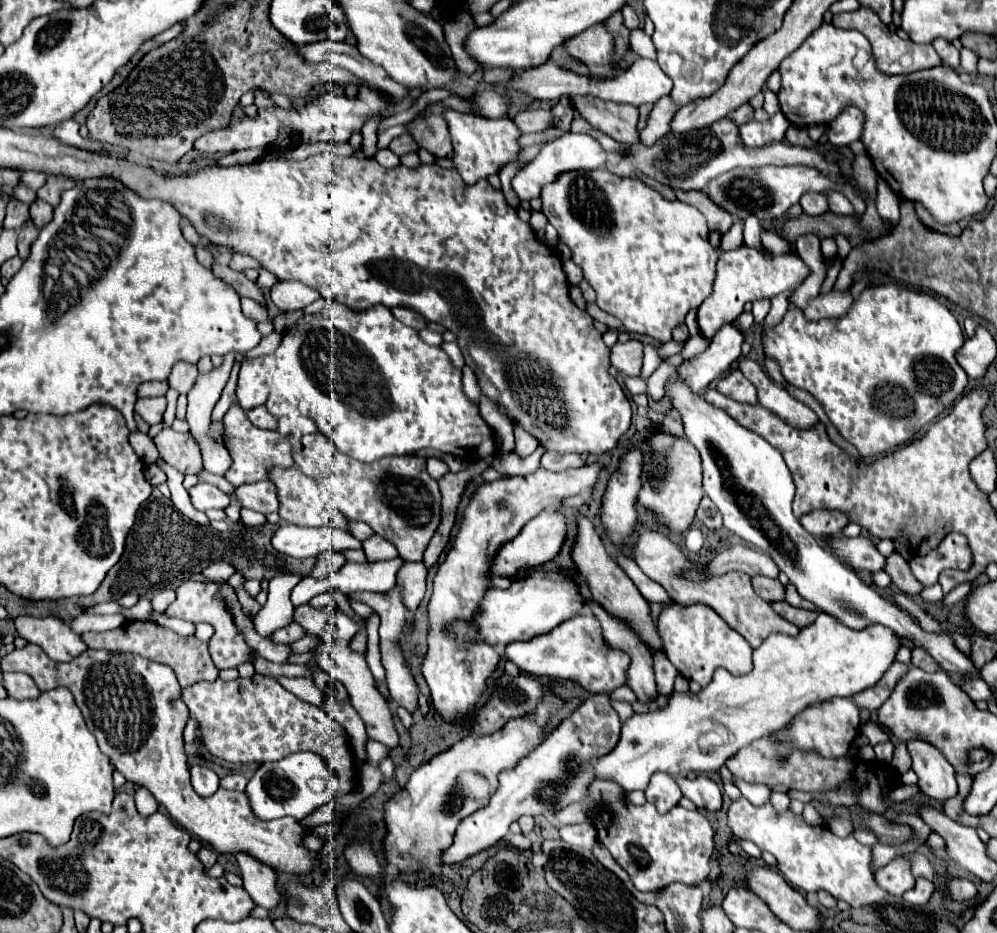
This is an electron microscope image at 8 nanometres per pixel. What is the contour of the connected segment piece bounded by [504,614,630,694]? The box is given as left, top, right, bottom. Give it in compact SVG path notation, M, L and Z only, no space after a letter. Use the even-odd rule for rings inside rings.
M578 614L554 630L534 636L526 642L512 642L504 650L506 660L514 662L520 672L530 674L534 678L562 678L562 680L576 680L586 690L598 694L598 692L612 692L614 688L622 686L626 682L626 668L630 664L630 658L626 652L612 650L606 646L602 638L602 630L598 620L594 620L592 614L584 616Z

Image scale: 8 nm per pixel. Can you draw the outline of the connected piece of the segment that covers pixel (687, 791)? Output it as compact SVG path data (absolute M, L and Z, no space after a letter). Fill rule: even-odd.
M676 776L676 784L680 786L682 794L690 798L698 808L704 810L720 810L722 806L722 792L718 784L706 776L696 776L696 778L686 778L686 776Z

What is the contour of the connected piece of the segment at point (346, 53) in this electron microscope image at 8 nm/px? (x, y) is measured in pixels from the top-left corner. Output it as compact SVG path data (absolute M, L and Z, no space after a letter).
M324 40L324 42L314 42L308 46L298 48L298 52L310 60L310 62L330 62L334 66L346 68L352 74L356 74L360 80L374 84L388 94L392 94L396 100L404 100L408 96L408 90L402 90L380 66L374 66L368 58L364 58L356 46L348 42L334 42L334 40Z

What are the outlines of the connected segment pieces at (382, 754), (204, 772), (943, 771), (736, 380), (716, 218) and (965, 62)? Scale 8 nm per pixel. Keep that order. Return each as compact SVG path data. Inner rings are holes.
M372 738L366 740L366 756L368 756L366 764L370 764L372 768L378 768L380 762L388 758L388 752L390 752L388 746L382 746L382 742L374 742Z
M192 766L190 768L190 782L200 796L212 796L218 790L220 778L216 776L214 770L206 766Z
M912 738L908 742L908 752L912 756L912 770L918 774L918 786L922 792L936 800L952 798L958 792L956 770L948 758L936 746L930 746L924 738Z
M730 370L724 378L718 380L716 388L720 394L724 394L732 400L738 400L742 404L752 404L752 406L758 404L754 384L750 384L740 370Z
M678 190L676 198L680 202L684 202L684 204L690 204L690 206L698 208L706 216L706 220L708 220L710 232L722 232L724 234L734 224L732 216L726 214L722 208L718 208L704 192L682 192L682 190Z
M962 48L962 62L960 62L960 66L962 66L962 70L964 72L968 72L968 74L978 74L978 56L976 56L976 52L972 52L970 48Z

